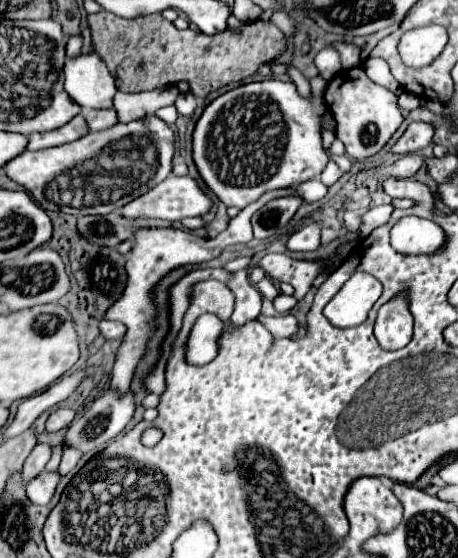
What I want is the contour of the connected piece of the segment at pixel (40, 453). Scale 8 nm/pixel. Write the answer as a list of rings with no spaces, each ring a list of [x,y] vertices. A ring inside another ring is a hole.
[[[35,444],[35,448],[31,450],[31,454],[27,456],[25,464],[23,464],[23,480],[29,482],[33,480],[39,472],[45,470],[45,464],[51,458],[51,446],[49,444]]]

